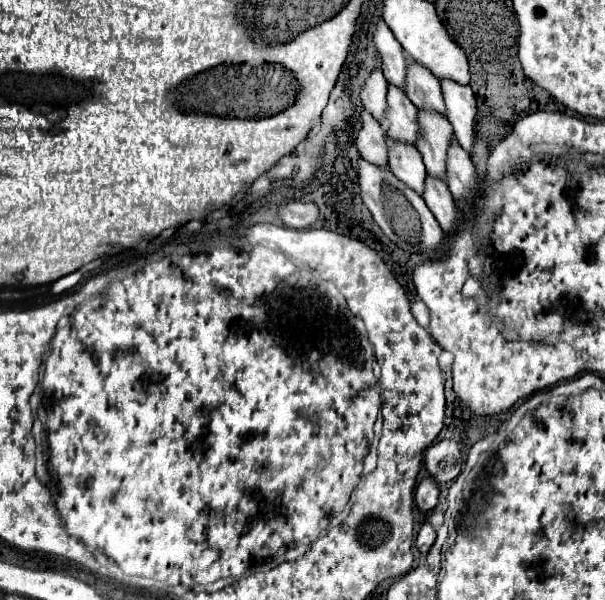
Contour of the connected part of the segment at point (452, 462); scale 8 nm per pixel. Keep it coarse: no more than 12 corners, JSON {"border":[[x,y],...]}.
{"border":[[441,440],[425,450],[425,468],[451,482],[463,468],[459,444]]}

